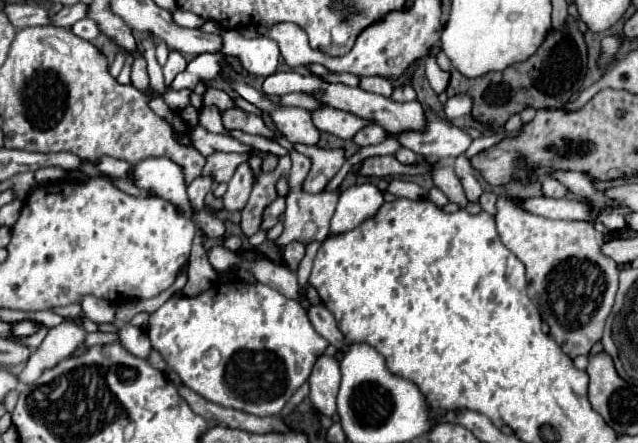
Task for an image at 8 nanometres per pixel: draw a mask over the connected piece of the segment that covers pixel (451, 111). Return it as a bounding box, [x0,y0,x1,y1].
[445,95,471,119]

